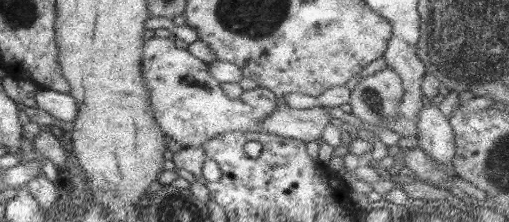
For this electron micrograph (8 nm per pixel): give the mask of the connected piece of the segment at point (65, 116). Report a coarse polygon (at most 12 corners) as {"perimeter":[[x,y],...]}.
{"perimeter":[[36,90],[35,107],[73,124],[76,101],[66,93]]}

